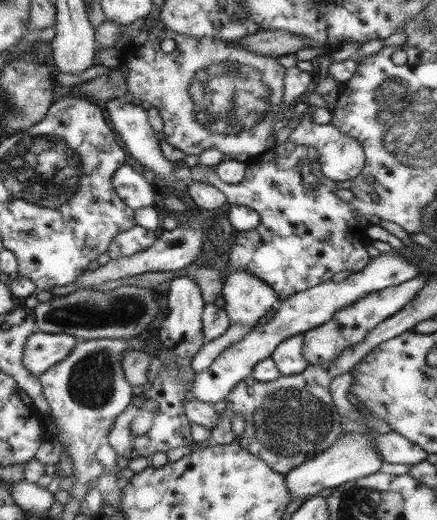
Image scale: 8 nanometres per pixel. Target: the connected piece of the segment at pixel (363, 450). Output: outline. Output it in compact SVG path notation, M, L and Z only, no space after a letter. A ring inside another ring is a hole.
M342 433L337 441L310 460L296 465L284 477L284 486L290 500L307 498L318 494L324 488L336 488L341 484L358 480L360 477L371 475L379 470L382 464L379 454L371 444L372 434Z

